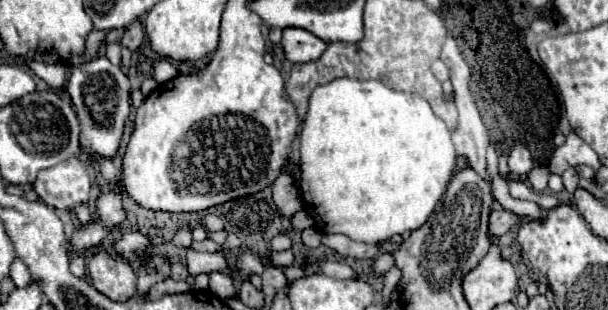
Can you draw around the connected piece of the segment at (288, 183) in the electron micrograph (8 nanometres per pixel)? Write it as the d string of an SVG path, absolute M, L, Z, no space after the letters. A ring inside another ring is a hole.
M280 174L278 180L272 184L272 192L276 206L282 210L284 216L292 216L294 212L302 210L302 200L294 184L294 178L290 174Z

